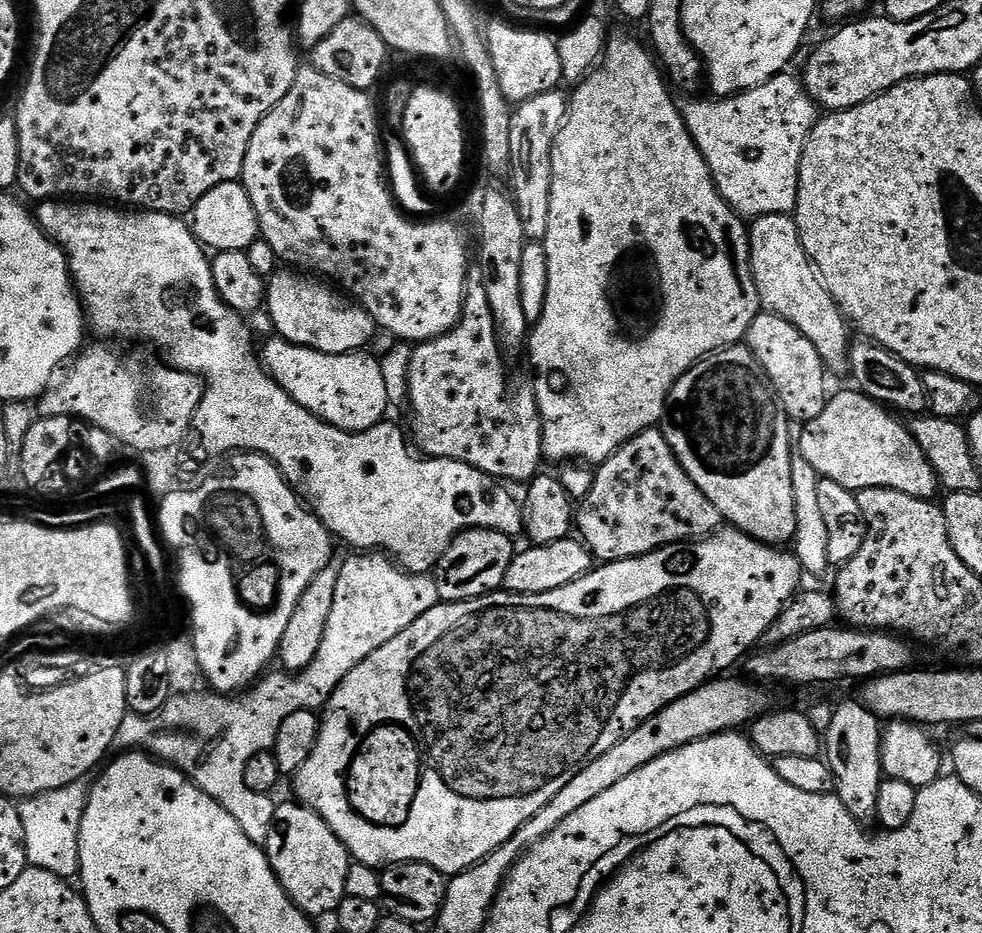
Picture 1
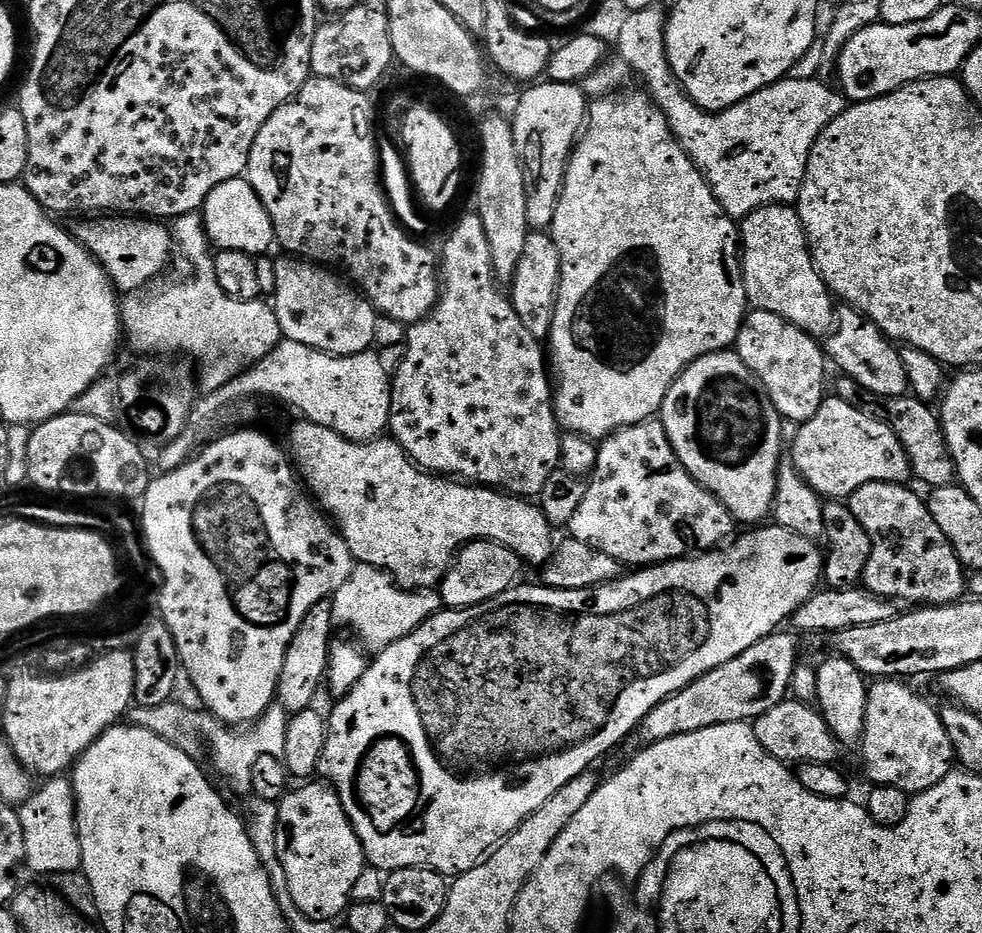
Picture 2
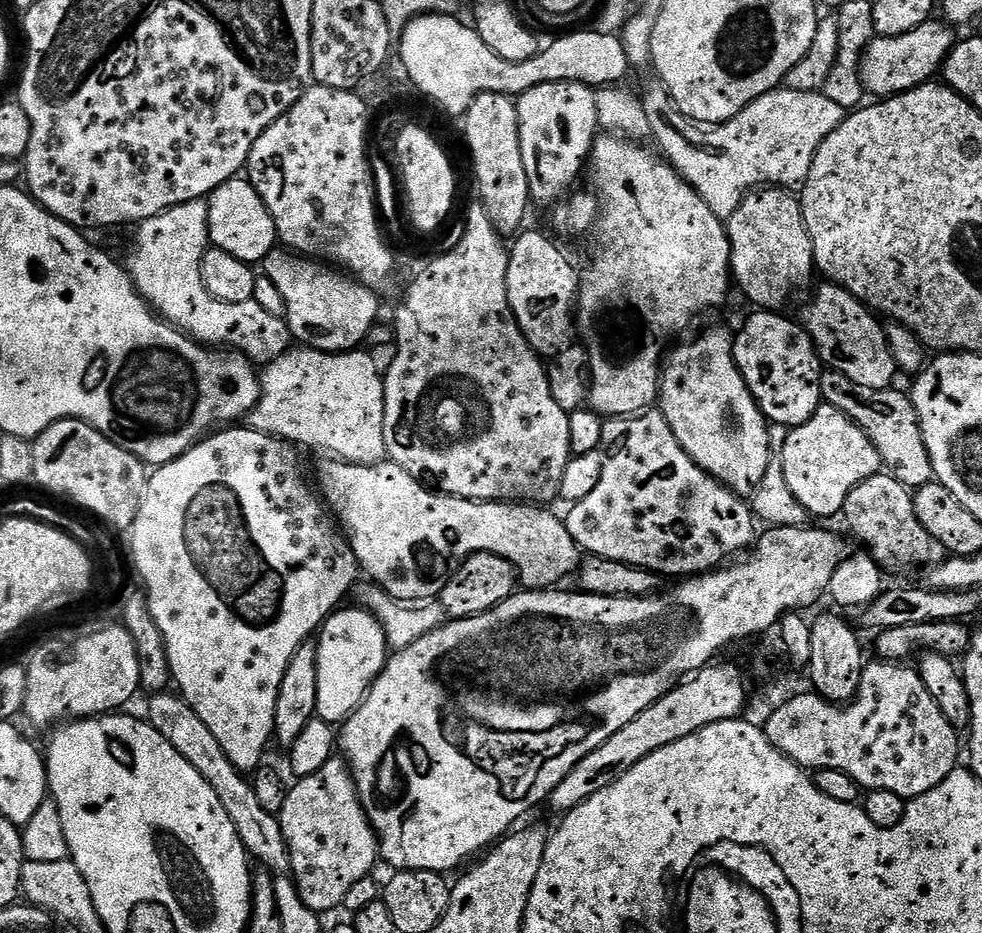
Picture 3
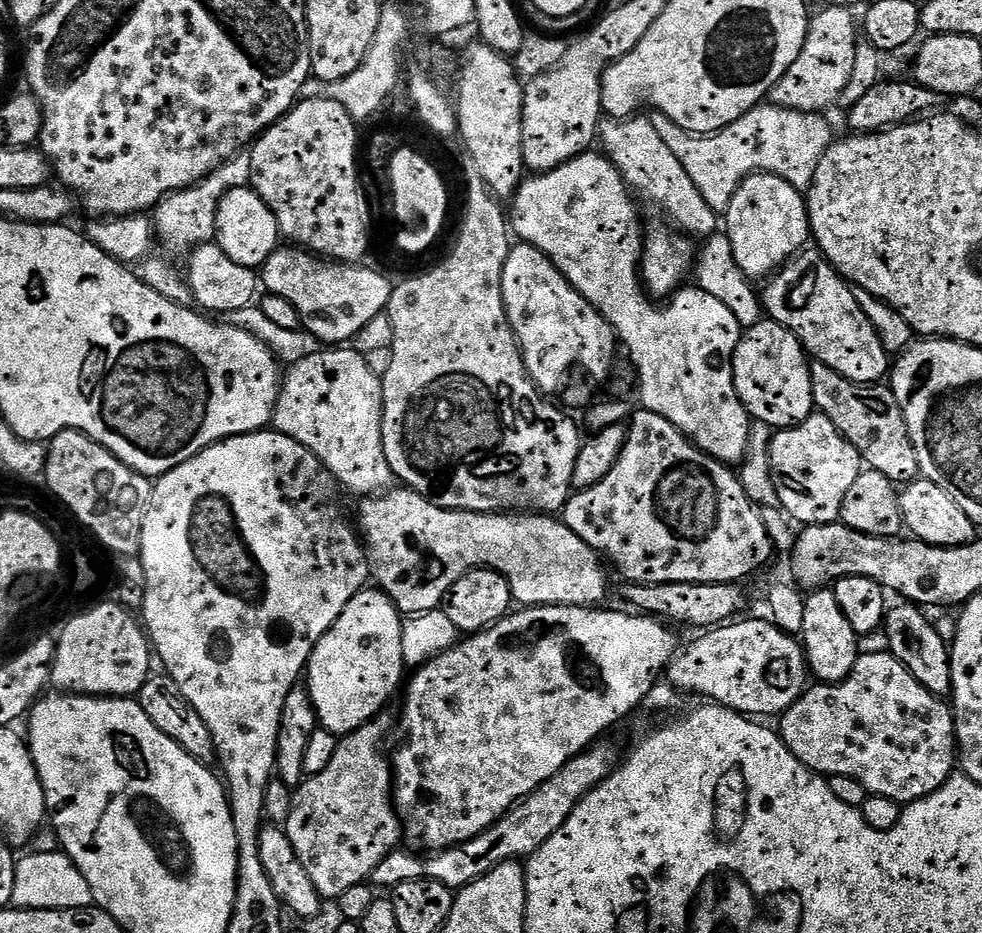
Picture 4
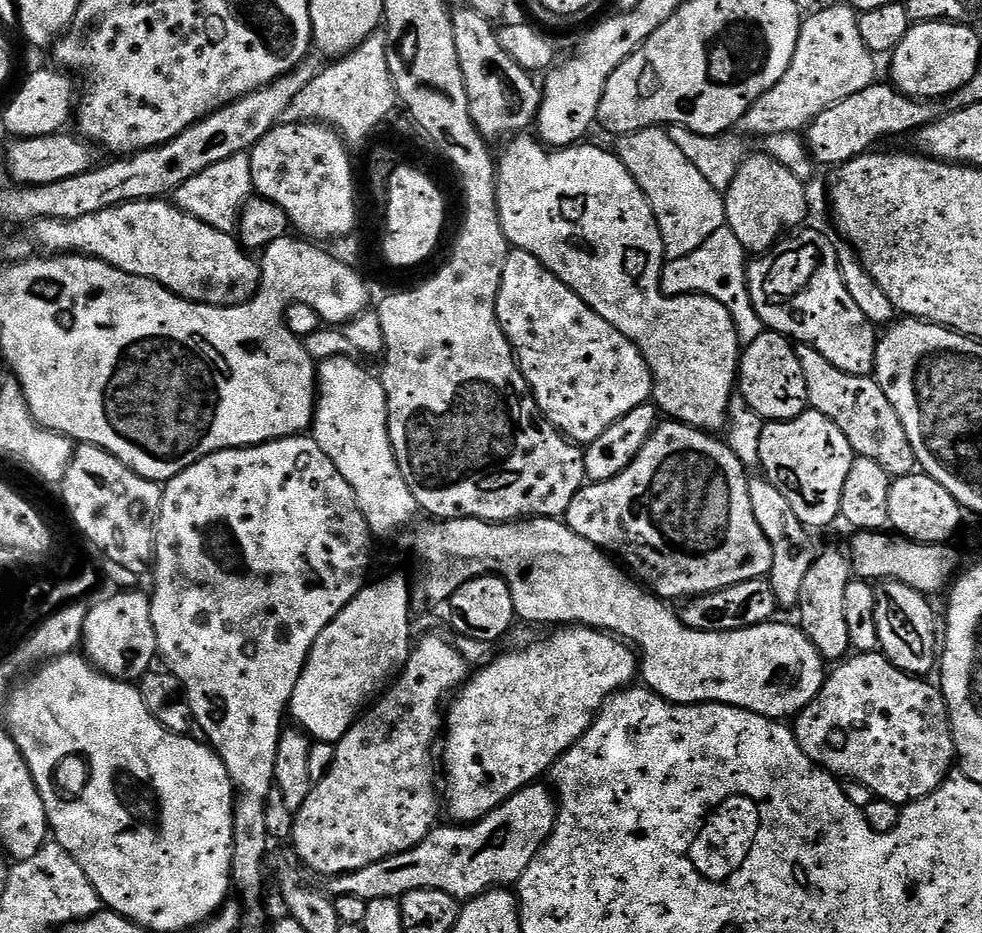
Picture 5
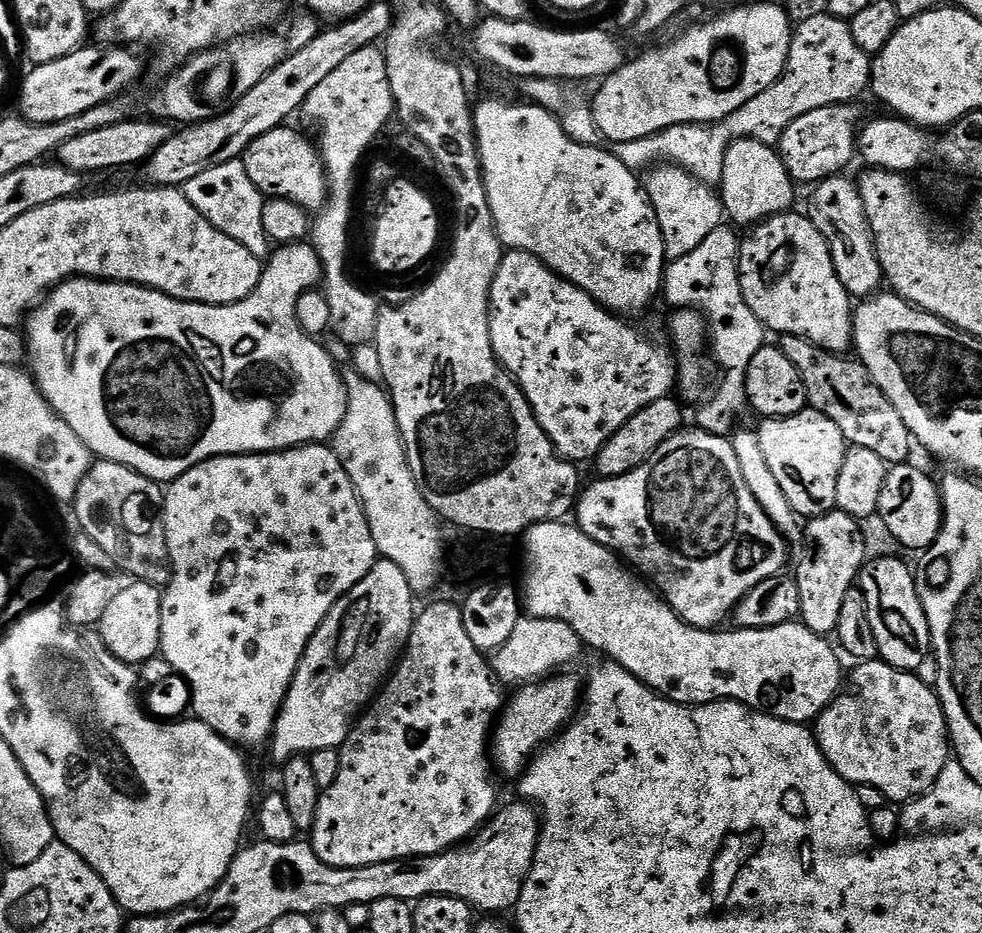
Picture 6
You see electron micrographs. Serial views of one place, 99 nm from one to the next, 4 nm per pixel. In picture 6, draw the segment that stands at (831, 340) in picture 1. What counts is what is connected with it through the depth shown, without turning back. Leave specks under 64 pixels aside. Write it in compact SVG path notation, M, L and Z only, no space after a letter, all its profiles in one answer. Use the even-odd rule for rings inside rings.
M736 140L726 150L718 195L733 225L755 226L780 212L789 211L796 200L797 185L786 170L779 151L763 140Z

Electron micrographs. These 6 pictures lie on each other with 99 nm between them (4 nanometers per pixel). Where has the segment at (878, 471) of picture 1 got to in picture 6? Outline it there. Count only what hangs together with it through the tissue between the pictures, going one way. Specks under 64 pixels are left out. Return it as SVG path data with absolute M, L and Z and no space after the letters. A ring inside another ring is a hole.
M811 406L793 416L765 419L761 424L764 425L759 425L758 431L762 454L766 454L766 463L774 478L778 478L790 506L802 518L825 516L833 511L838 498L838 474L842 474L842 462L849 450L842 430Z

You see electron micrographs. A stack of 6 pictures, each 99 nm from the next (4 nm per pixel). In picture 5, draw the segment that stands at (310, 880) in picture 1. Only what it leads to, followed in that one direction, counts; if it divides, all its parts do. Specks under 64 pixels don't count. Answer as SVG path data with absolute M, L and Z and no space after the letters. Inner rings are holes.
M424 636L415 641L408 661L387 691L357 719L341 740L336 741L334 762L326 778L313 783L310 798L306 798L294 813L290 844L296 847L301 862L310 871L331 878L362 870L362 866L370 866L370 862L382 862L382 858L418 846L418 842L425 840L437 827L438 768L432 765L432 747L435 744L437 747L442 732L442 705L446 697L455 693L469 676L470 667L463 654L450 641L440 636Z

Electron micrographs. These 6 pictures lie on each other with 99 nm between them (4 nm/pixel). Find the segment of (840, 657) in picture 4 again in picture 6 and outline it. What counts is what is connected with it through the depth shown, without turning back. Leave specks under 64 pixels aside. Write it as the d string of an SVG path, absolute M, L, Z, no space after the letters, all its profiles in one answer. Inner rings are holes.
M839 510L825 516L813 516L804 525L803 547L812 549L801 558L794 579L800 599L799 619L814 634L828 638L835 633L838 618L842 618L842 601L857 583L860 569L866 563L864 536L860 528L861 521Z

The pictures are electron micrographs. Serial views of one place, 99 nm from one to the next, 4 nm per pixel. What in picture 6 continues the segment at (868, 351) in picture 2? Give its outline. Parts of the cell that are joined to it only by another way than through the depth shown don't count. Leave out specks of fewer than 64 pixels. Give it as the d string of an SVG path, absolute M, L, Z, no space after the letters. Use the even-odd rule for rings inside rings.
M789 210L763 220L749 232L752 233L748 237L745 235L740 242L740 285L750 310L754 310L765 329L772 331L773 328L776 334L785 336L803 336L828 352L847 353L854 344L854 300L836 277L830 246L814 222L807 215L799 216L796 210Z

